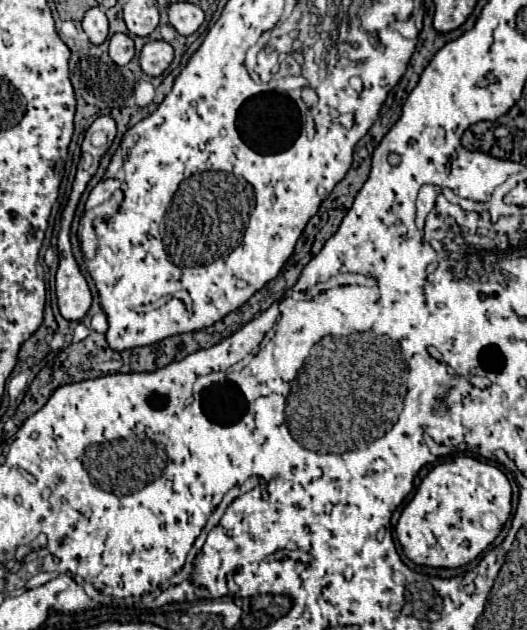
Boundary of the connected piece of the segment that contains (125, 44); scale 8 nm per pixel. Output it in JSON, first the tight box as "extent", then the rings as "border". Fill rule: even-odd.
{"extent":[109,33,135,65],"border":[[[117,33],[109,39],[109,57],[117,63],[117,65],[127,65],[135,55],[135,45],[129,39],[129,35]]]}

